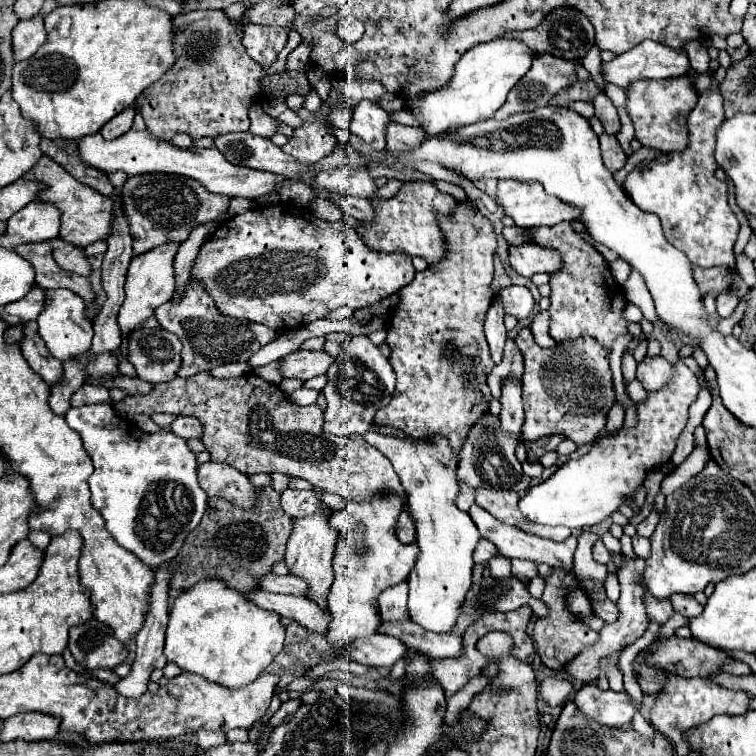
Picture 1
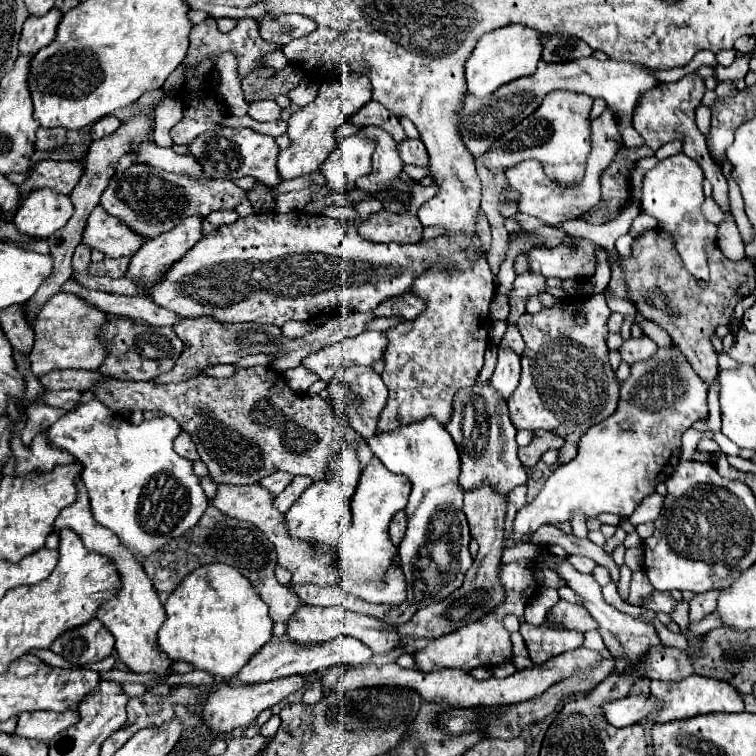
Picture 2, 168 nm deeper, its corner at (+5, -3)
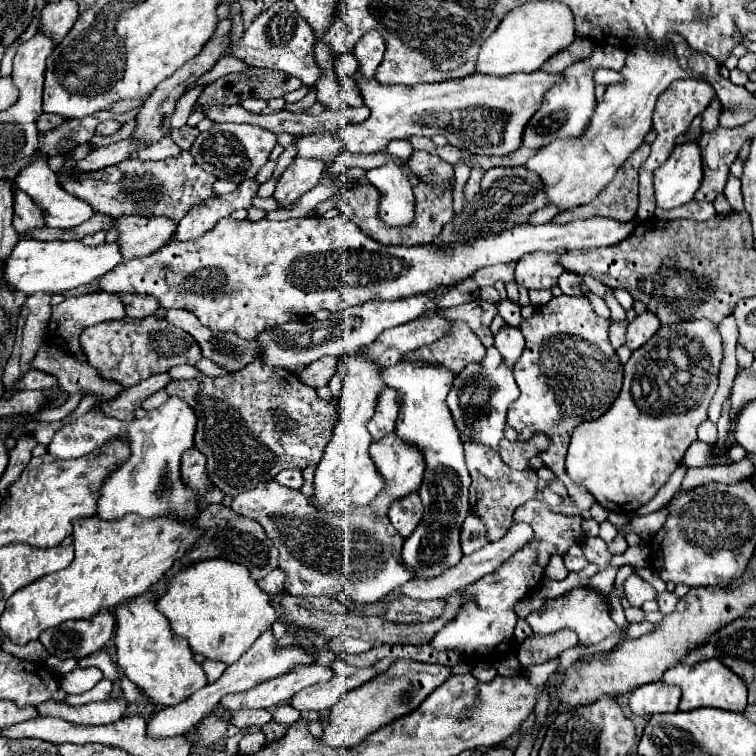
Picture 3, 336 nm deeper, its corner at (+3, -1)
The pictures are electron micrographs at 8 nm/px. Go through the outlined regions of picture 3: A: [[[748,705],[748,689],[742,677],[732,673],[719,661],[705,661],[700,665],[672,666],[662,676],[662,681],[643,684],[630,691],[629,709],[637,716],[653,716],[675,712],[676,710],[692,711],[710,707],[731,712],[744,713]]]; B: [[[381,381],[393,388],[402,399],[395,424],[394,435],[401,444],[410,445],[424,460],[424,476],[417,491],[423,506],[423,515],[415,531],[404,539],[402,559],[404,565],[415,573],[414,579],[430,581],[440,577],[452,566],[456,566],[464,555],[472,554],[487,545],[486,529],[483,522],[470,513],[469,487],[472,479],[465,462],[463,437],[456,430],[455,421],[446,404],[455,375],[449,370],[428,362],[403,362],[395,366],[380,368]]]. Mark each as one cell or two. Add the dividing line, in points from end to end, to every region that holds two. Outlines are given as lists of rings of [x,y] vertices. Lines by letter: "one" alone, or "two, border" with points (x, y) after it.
A: two, border (662, 681), (667, 684), (674, 684), (679, 689), (678, 709)
B: two, border (469, 512), (461, 527), (460, 547), (463, 555)

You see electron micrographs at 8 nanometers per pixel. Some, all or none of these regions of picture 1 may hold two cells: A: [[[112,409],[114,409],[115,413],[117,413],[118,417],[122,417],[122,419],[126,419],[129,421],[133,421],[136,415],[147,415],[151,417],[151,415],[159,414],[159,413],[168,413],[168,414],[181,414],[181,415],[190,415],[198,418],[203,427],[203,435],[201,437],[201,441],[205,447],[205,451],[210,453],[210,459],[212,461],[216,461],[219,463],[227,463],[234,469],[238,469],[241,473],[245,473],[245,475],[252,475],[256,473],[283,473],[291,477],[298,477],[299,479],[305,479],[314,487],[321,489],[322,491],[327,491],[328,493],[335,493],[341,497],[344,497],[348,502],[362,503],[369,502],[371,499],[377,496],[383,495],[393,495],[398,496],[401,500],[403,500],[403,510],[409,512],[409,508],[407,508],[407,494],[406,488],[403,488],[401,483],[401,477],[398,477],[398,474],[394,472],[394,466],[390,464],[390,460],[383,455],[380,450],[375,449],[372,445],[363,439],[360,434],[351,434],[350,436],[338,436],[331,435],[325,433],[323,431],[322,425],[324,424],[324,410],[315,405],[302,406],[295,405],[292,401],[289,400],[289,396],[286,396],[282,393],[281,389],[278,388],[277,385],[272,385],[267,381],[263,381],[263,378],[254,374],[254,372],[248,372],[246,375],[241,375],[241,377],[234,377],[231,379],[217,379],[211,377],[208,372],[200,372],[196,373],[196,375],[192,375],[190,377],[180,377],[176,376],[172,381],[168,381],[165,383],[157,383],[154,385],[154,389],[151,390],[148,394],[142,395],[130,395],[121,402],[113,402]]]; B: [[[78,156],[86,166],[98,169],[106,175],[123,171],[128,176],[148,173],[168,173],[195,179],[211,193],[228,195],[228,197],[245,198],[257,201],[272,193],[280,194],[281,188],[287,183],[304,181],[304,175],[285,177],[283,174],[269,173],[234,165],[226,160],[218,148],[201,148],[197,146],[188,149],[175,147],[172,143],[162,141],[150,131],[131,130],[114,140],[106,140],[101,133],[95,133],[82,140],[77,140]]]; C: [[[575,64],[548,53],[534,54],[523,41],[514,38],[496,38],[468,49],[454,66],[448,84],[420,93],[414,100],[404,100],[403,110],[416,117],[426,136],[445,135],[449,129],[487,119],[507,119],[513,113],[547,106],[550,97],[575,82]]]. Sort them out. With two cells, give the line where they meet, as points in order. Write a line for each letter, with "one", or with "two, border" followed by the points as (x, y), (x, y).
A: one
B: one
C: two, border (535, 54), (529, 68), (507, 93), (505, 100), (495, 111), (493, 118)

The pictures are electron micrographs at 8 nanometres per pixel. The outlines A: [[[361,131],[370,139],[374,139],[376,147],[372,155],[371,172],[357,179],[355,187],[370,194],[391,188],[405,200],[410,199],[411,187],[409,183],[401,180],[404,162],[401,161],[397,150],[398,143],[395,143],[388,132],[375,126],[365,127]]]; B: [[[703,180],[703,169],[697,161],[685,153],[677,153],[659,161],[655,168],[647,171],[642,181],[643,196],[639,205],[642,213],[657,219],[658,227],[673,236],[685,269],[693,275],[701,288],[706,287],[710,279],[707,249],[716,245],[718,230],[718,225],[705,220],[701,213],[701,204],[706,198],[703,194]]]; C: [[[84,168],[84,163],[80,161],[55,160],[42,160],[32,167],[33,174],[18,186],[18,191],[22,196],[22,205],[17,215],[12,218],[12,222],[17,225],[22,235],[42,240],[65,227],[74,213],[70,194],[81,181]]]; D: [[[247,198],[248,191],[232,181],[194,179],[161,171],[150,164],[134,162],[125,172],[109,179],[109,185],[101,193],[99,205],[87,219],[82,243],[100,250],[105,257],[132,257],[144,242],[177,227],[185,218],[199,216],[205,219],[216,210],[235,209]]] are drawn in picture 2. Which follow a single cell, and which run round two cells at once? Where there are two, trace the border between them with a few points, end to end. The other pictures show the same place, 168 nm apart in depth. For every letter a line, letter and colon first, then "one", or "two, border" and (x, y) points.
A: one
B: one
C: two, border (69, 195), (59, 193), (48, 187), (41, 187), (33, 189), (22, 199)
D: two, border (99, 204), (107, 213), (116, 216), (146, 240)

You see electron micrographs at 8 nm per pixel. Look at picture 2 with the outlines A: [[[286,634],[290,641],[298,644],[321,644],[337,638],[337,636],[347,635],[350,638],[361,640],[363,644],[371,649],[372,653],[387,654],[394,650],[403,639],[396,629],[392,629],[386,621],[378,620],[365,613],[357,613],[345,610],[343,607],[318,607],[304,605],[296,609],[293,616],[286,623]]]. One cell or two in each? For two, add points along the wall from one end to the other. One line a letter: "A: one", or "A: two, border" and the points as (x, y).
A: one

